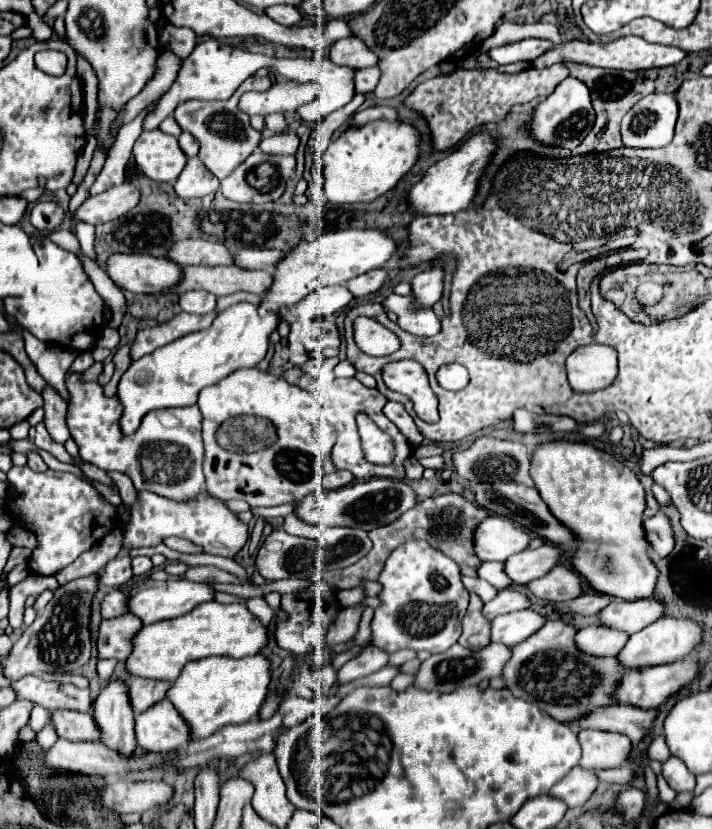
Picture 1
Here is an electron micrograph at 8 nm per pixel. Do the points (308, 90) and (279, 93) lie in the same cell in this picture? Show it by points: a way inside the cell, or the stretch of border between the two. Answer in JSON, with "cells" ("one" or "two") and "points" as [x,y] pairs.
{"cells":"one","points":[[294,93]]}

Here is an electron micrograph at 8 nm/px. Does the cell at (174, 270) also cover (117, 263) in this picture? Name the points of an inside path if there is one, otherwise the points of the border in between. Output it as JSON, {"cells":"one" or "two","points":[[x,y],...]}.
{"cells":"one","points":[[146,261]]}

